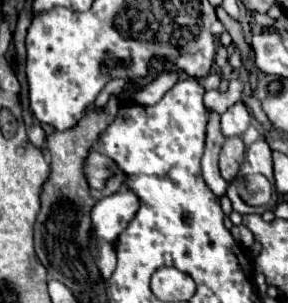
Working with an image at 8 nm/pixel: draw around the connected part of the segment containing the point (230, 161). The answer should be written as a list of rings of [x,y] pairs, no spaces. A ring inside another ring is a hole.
[[[241,137],[225,139],[225,145],[223,145],[221,155],[219,155],[219,169],[221,169],[221,177],[227,183],[235,179],[243,159],[245,159],[245,145],[243,145]]]

